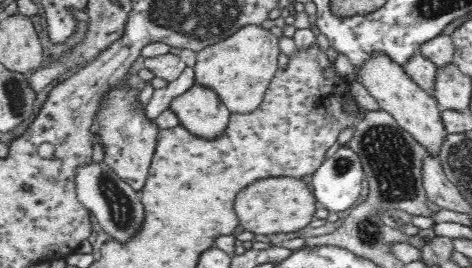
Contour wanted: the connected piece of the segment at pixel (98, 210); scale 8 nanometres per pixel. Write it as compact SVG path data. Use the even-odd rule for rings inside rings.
M92 162L77 169L75 175L77 198L90 210L109 237L124 243L142 226L144 206L140 192L132 189L124 180L110 170L106 162Z

